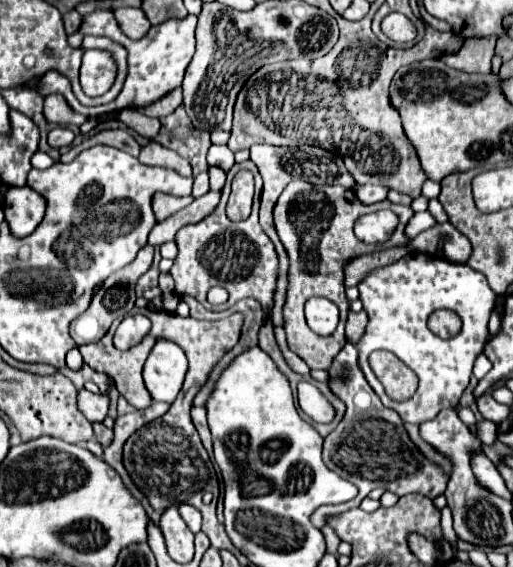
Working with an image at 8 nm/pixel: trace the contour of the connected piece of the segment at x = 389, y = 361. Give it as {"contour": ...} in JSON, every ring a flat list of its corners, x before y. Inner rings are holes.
{"contour":[[377,351,371,359,373,371,377,373,377,379,381,381,385,392,394,401,403,401,409,399,417,390,418,378,403,363,399,361,393,353,387,351]]}

